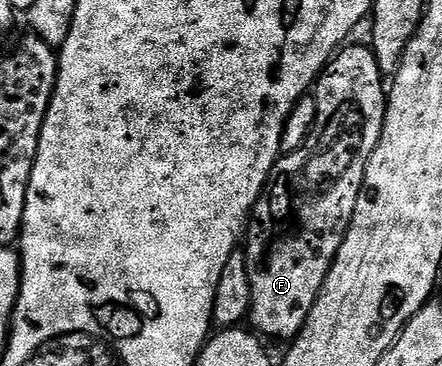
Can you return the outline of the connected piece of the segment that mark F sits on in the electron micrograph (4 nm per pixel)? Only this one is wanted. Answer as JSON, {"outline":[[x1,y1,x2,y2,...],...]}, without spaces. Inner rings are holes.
{"outline":[[367,43,364,44,352,44,341,47,340,51,336,53,328,62,328,67,320,73,315,85,314,95,316,98,316,121,322,122,324,116,332,114,332,112,338,112,338,108,344,108,344,106,358,106,364,114,364,130,362,130,362,150,360,154,356,156,352,168,348,170,348,174,342,178,342,182,332,190,332,194,326,198,326,200,318,200,314,202,312,206,308,206,304,210,304,228,298,228,298,230,306,230,302,234,296,232,296,228,288,228,288,234,286,234,286,222,282,220,276,220,278,224,272,224,274,218,282,218,288,210,288,202,284,200,284,196,280,196,278,188,282,188,282,180,294,172,294,164,296,162,302,162,306,156,304,152,298,154,294,158,294,154,283,154,280,159,276,161,276,165,270,170,268,175,268,181,264,184,264,192,261,193,256,200,256,204,252,207,252,215,248,222,246,229,246,243,242,248,242,255,244,258,244,265,248,268,248,278,250,280,250,294,252,295,252,309,248,312,248,320,251,327,255,329,261,337,267,338,269,336,272,340,285,340,285,342,291,342,299,336,300,331,304,329,304,323,306,318,310,314,310,310,314,306,316,299,314,294,320,294,324,283,314,280,314,274,320,276,320,244,326,244,326,226,328,226,328,261,332,264,334,258,338,254,338,250,342,246,344,236,348,233,348,227,352,221,352,215,354,214,354,206,358,202,358,194,362,190,362,182,364,181,364,175,366,174,366,166,368,165,368,159,370,154,374,154,374,150,378,146,378,138,382,134,382,126,384,125,384,115,388,112,388,98,386,95,386,80,380,71,378,62,376,61,376,55,373,54,371,47],[270,236,274,238,274,244,272,244,272,250,268,250,268,240]]}

